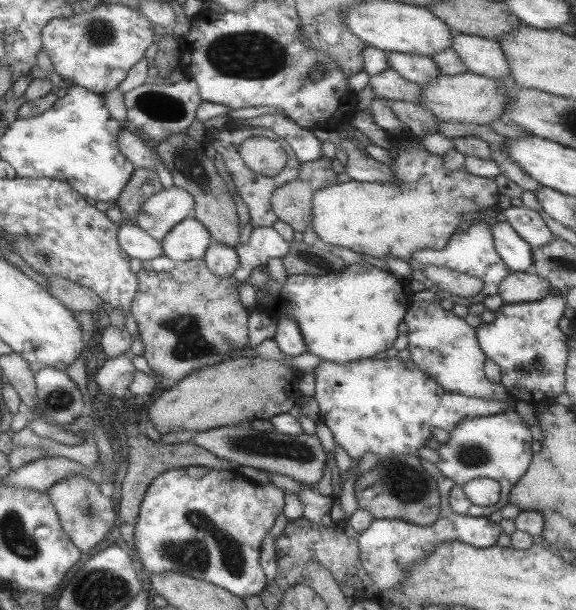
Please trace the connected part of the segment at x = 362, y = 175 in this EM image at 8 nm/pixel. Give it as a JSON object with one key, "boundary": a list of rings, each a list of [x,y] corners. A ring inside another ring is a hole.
{"boundary":[[[315,128],[313,133],[321,142],[330,141],[347,154],[349,159],[345,171],[351,176],[351,179],[359,180],[359,182],[395,183],[397,174],[393,167],[371,156],[363,155],[361,148],[354,141],[341,138],[338,131]]]}

